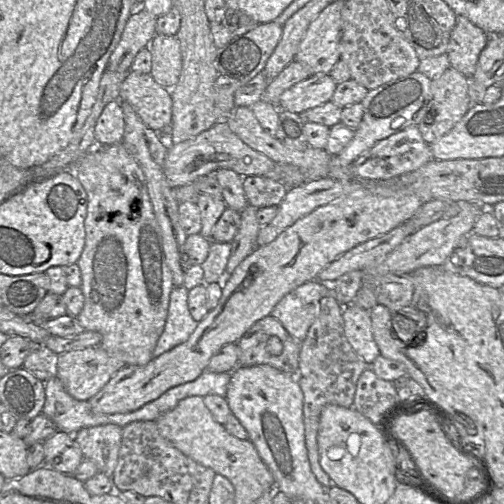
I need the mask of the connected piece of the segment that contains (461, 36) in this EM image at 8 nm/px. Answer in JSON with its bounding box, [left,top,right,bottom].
[446,15,489,79]

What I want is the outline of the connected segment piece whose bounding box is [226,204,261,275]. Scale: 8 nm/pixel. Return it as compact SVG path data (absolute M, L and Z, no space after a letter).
M248 204L240 213L241 224L231 242L232 249L226 266L226 275L230 275L257 248L257 236L261 225L257 221L256 212L257 208Z

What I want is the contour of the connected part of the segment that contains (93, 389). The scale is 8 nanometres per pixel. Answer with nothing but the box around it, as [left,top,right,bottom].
[56,346,126,401]

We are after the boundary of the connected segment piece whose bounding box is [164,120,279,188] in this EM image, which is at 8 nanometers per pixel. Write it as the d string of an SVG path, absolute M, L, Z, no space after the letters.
M219 120L210 129L180 143L168 144L164 173L169 186L176 188L196 182L220 168L235 171L240 176L273 177L278 163L245 144L230 128L228 120Z

